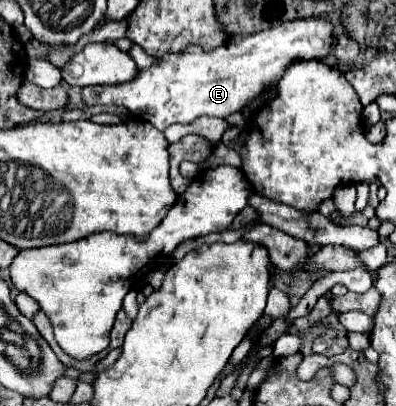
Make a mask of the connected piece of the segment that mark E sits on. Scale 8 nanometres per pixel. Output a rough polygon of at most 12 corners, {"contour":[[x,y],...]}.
{"contour":[[296,19],[190,45],[132,81],[82,89],[160,131],[242,111],[332,25]]}

